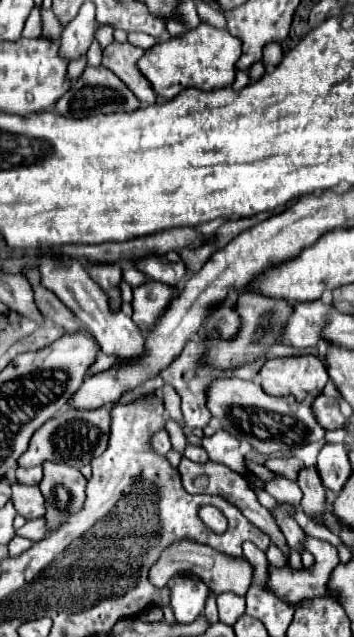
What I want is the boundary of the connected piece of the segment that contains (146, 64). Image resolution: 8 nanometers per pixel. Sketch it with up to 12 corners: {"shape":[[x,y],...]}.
{"shape":[[210,24],[138,60],[158,98],[230,86],[242,42]]}

